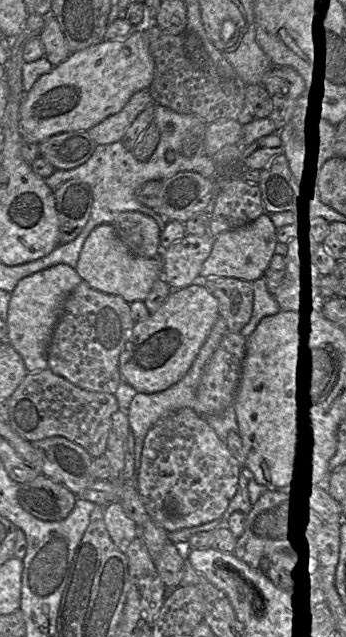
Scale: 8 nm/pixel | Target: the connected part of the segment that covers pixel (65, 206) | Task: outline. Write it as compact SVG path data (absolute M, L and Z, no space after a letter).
M71 179L54 191L55 207L59 219L59 243L75 240L91 216L93 199L90 187Z

